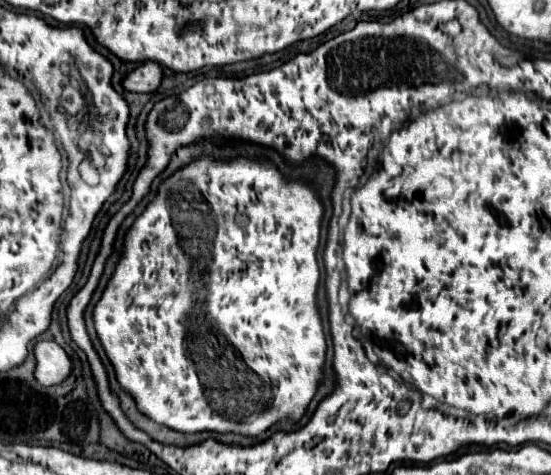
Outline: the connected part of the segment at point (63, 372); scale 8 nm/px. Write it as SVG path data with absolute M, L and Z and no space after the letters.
M47 340L37 342L33 354L35 354L33 376L41 386L55 386L69 376L71 360L59 344Z

